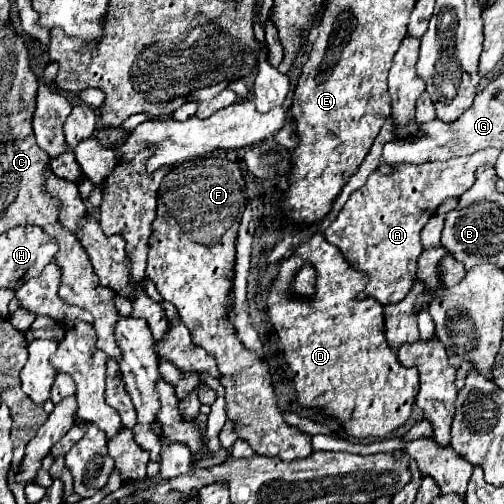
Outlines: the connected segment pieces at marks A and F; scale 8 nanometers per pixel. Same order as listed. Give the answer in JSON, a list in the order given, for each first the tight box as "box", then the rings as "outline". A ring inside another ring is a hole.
[{"box":[324,149,500,305],"outline":[[[484,149],[468,157],[448,159],[444,163],[422,163],[394,167],[390,175],[374,171],[368,181],[350,195],[336,221],[324,231],[326,241],[340,249],[344,259],[358,271],[364,271],[376,285],[366,285],[356,299],[372,297],[382,305],[400,303],[416,279],[418,257],[422,253],[420,231],[448,197],[460,197],[474,183],[476,169],[494,165],[500,151]]]},{"box":[146,157,312,461],"outline":[[[200,157],[190,167],[188,165],[174,167],[160,185],[158,215],[154,219],[154,231],[150,237],[146,277],[156,285],[164,301],[170,301],[178,309],[180,319],[190,329],[194,345],[200,345],[208,355],[216,359],[220,383],[226,389],[226,415],[234,423],[234,431],[238,433],[238,437],[246,441],[256,455],[292,461],[298,457],[312,455],[312,437],[284,423],[282,413],[276,405],[276,395],[270,383],[268,367],[254,351],[244,347],[244,343],[236,337],[234,325],[228,319],[224,319],[232,311],[230,293],[234,289],[236,235],[244,207],[246,207],[246,185],[240,167],[234,161],[222,157]]]}]

